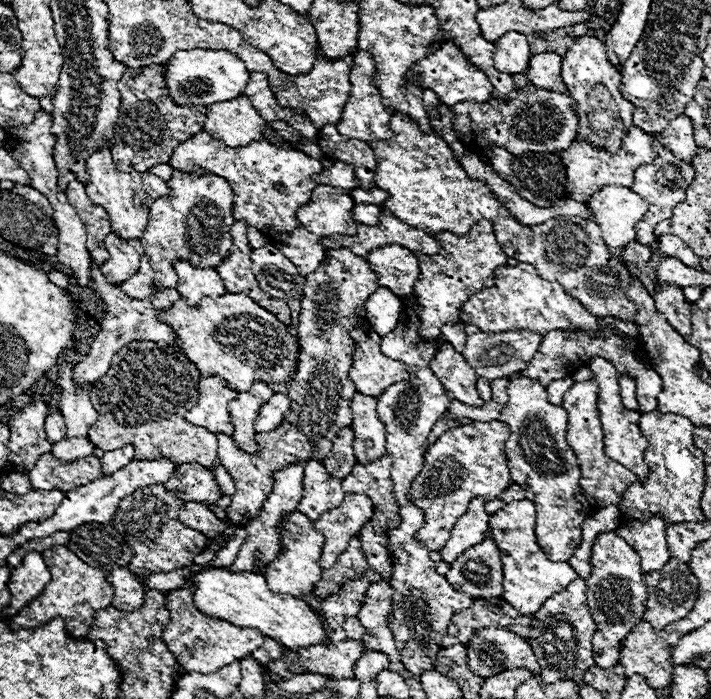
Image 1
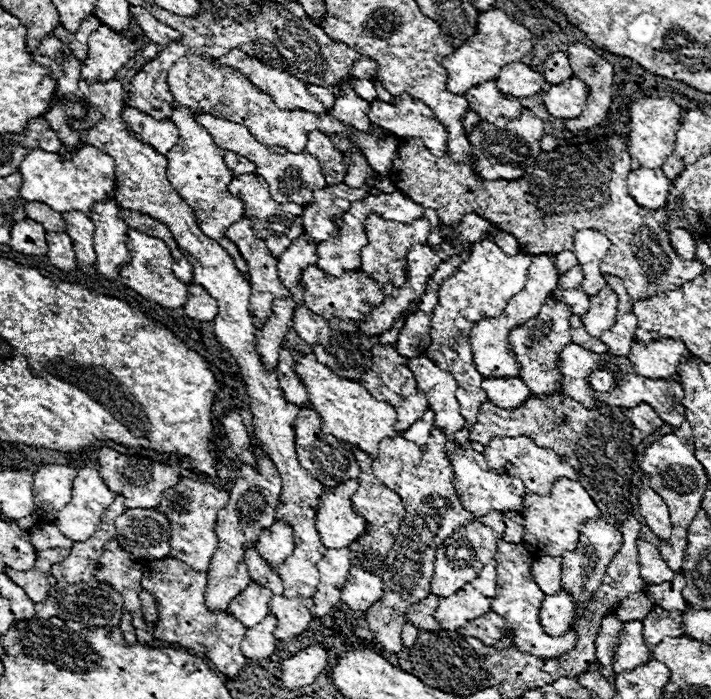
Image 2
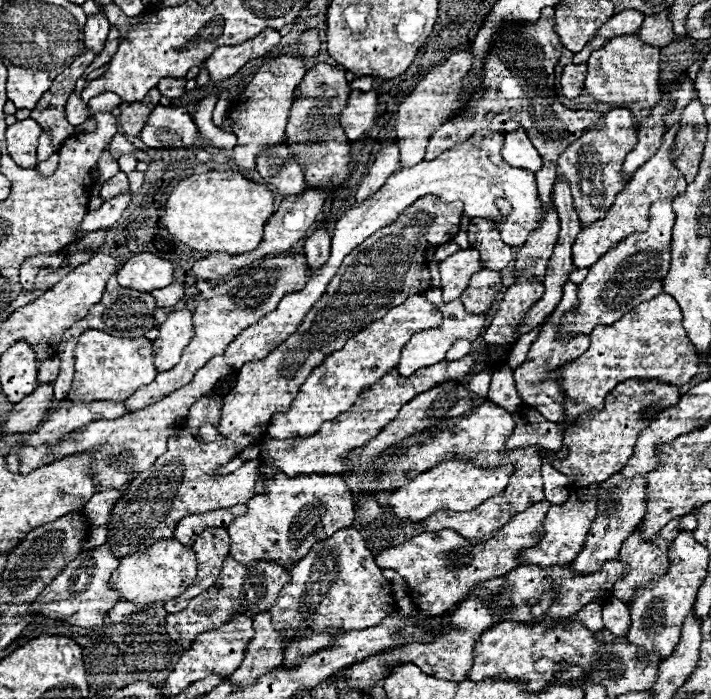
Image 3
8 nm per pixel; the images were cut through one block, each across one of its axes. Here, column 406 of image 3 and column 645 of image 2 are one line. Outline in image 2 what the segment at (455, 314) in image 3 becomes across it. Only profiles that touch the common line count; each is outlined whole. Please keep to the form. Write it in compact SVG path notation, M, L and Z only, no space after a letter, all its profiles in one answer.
M658 338L652 342L632 342L628 360L634 370L648 378L674 378L678 364L688 356L684 342Z

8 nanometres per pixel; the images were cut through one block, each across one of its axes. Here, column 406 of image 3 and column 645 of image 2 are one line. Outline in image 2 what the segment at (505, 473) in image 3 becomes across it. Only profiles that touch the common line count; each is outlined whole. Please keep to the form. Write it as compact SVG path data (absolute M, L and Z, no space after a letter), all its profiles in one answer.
M644 482L638 488L638 510L644 516L648 528L658 538L670 538L672 534L672 522L670 522L670 510L666 502Z

